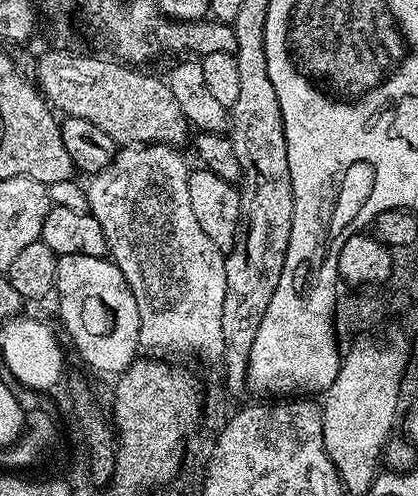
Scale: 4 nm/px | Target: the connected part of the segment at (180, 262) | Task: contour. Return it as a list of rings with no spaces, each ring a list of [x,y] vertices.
[[[165,143],[127,145],[116,150],[114,161],[86,184],[89,214],[95,218],[97,225],[101,225],[101,233],[105,233],[109,258],[117,265],[117,269],[121,269],[133,293],[133,301],[137,301],[140,348],[144,352],[158,353],[160,356],[177,355],[187,351],[204,359],[207,363],[218,364],[225,353],[225,336],[221,334],[221,308],[225,306],[225,255],[217,249],[217,245],[213,245],[213,241],[209,241],[209,236],[201,230],[201,224],[197,222],[197,216],[193,213],[193,204],[189,198],[189,166],[187,167],[186,161],[178,155],[179,153],[176,148],[168,147]]]

